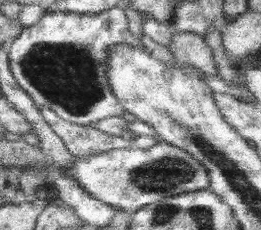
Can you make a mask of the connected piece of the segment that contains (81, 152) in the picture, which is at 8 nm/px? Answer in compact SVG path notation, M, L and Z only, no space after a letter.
M41 107L40 109L45 122L63 140L63 144L67 145L71 156L77 157L77 159L89 159L89 157L101 153L133 146L128 136L111 136L95 129L92 125L76 125L64 121L48 107Z

